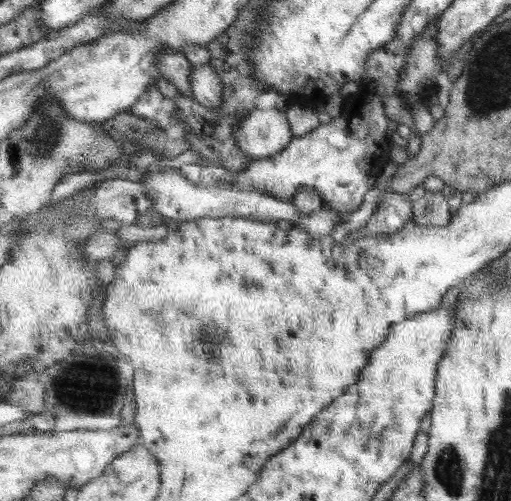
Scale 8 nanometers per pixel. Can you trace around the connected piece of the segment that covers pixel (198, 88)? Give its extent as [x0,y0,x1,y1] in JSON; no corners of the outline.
[190,65,222,111]

